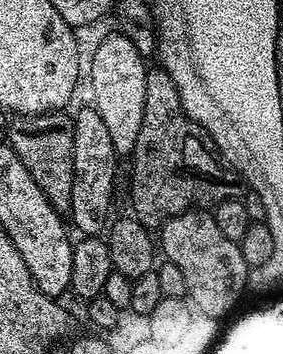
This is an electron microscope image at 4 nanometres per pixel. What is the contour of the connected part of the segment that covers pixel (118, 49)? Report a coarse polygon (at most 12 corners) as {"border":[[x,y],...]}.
{"border":[[124,34],[95,50],[94,109],[119,156],[143,122],[147,66]]}

